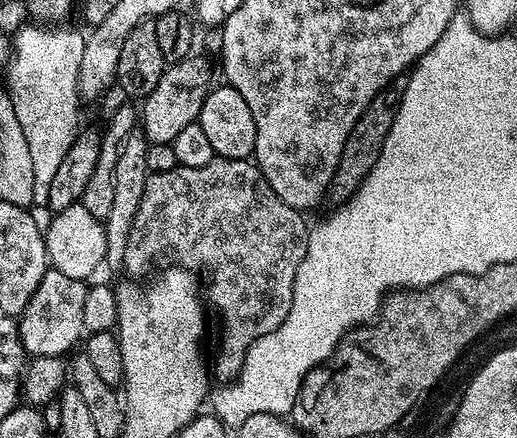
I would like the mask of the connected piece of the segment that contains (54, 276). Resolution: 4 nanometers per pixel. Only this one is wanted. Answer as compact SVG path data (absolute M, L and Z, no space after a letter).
M52 266L48 267L47 273L41 278L41 284L37 286L37 290L29 298L22 316L17 321L19 326L19 342L23 346L24 353L30 354L32 357L66 357L68 355L67 351L78 342L79 336L81 340L81 337L84 335L81 309L85 302L87 290L88 285L84 281L63 274Z

